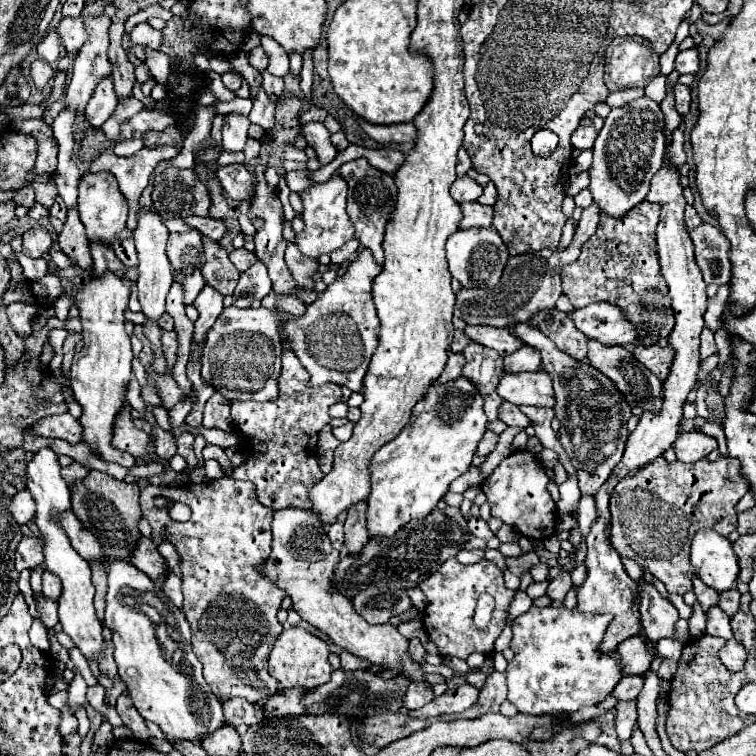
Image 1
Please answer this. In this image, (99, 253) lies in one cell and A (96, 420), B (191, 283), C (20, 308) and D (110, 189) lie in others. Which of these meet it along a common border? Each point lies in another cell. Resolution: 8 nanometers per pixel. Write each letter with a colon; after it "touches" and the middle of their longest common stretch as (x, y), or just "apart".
A: touches (102, 273)
B: apart
C: apart
D: touches (101, 240)

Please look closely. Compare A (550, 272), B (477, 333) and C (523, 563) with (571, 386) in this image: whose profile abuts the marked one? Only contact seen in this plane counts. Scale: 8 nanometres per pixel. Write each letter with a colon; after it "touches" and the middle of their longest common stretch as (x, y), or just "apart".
A: touches (518, 321)
B: touches (515, 336)
C: apart

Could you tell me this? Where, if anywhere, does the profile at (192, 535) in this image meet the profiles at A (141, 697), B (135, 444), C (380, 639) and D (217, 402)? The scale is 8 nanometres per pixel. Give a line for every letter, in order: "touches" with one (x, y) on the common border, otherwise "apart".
A: touches (198, 658)
B: apart
C: touches (267, 557)
D: apart

